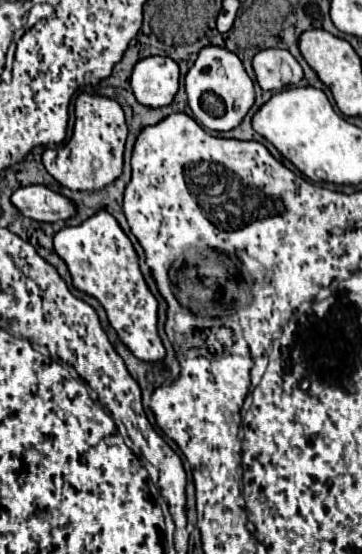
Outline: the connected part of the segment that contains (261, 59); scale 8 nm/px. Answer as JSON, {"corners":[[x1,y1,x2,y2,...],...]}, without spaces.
{"corners":[[261,49,253,57,253,71,263,91,279,91,303,79,303,69,287,49]]}

